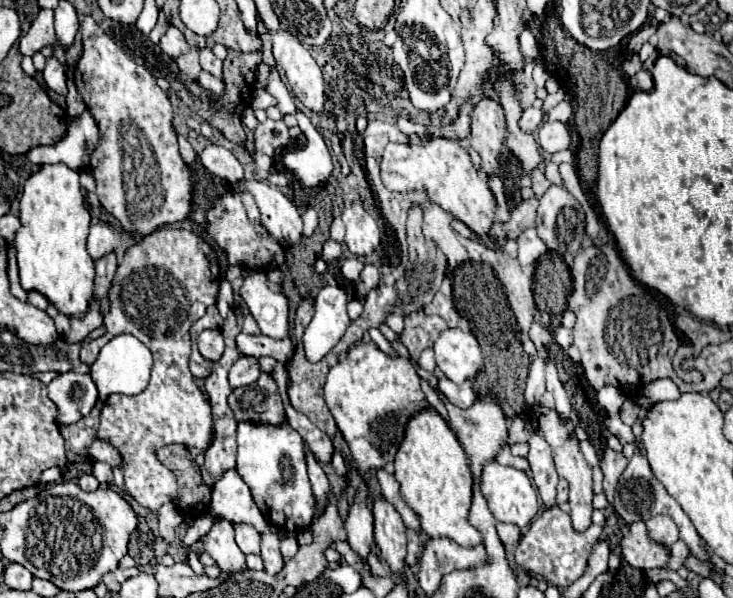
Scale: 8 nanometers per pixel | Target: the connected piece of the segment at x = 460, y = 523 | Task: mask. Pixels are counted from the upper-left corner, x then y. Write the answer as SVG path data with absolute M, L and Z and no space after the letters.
M434 409L422 411L410 419L410 423L406 427L406 437L396 453L394 467L396 467L394 477L400 483L400 493L402 493L404 501L408 503L408 507L420 517L422 531L428 537L454 539L460 547L476 547L482 543L482 531L478 531L468 521L468 513L472 507L472 495L474 495L474 477L472 477L470 467L466 463L466 453L464 453L462 445L458 443L456 435L446 425L446 421Z

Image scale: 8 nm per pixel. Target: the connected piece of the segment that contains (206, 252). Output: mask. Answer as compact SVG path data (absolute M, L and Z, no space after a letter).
M164 227L158 233L144 237L140 243L136 243L126 251L124 261L118 265L112 287L108 291L110 309L104 313L106 335L82 343L82 351L80 351L82 361L94 361L98 357L98 351L110 339L126 333L140 339L152 351L154 367L152 367L150 385L140 395L134 397L108 397L102 407L100 427L98 427L98 439L112 443L124 457L122 471L124 471L128 493L148 509L158 509L164 503L174 501L178 495L178 483L174 477L170 477L170 471L160 461L156 461L156 449L170 443L182 443L186 447L204 451L212 441L210 401L206 399L204 391L194 383L194 377L188 369L188 357L190 357L188 329L206 313L210 305L216 303L218 287L220 287L220 271L212 247L202 237L198 237L188 229Z

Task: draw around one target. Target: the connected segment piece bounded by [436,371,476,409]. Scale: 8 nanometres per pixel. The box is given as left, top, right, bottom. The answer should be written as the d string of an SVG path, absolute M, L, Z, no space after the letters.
M436 371L436 375L438 375L438 381L440 381L440 385L438 385L440 391L448 397L448 401L452 405L456 405L460 409L468 409L468 407L472 407L476 403L476 395L472 391L472 381L466 381L462 385L456 385L444 373Z

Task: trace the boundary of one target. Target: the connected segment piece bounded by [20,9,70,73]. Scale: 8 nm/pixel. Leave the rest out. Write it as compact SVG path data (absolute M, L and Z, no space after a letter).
M42 9L38 13L38 19L32 23L30 31L20 37L20 53L22 55L34 55L44 47L52 47L54 57L66 67L66 73L70 73L70 67L66 65L66 47L56 37L54 11L50 11L50 9Z

